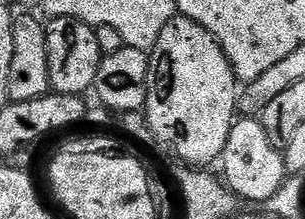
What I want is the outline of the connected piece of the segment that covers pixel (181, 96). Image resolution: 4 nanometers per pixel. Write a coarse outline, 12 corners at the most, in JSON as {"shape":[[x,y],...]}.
{"shape":[[172,17],[149,51],[150,136],[211,167],[235,126],[217,39]]}

